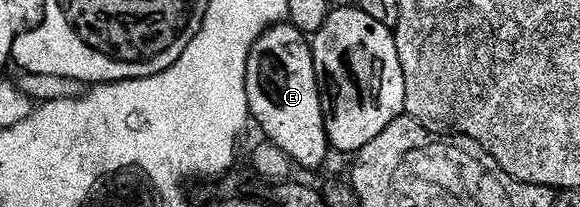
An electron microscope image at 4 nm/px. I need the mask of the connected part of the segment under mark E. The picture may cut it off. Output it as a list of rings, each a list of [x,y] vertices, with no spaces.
[[[291,23],[273,25],[267,29],[250,51],[250,59],[246,67],[246,95],[248,96],[248,111],[253,122],[260,124],[263,136],[272,141],[297,166],[304,169],[316,169],[330,154],[328,136],[324,130],[324,108],[320,98],[320,84],[314,71],[314,55],[309,38],[298,31]]]

